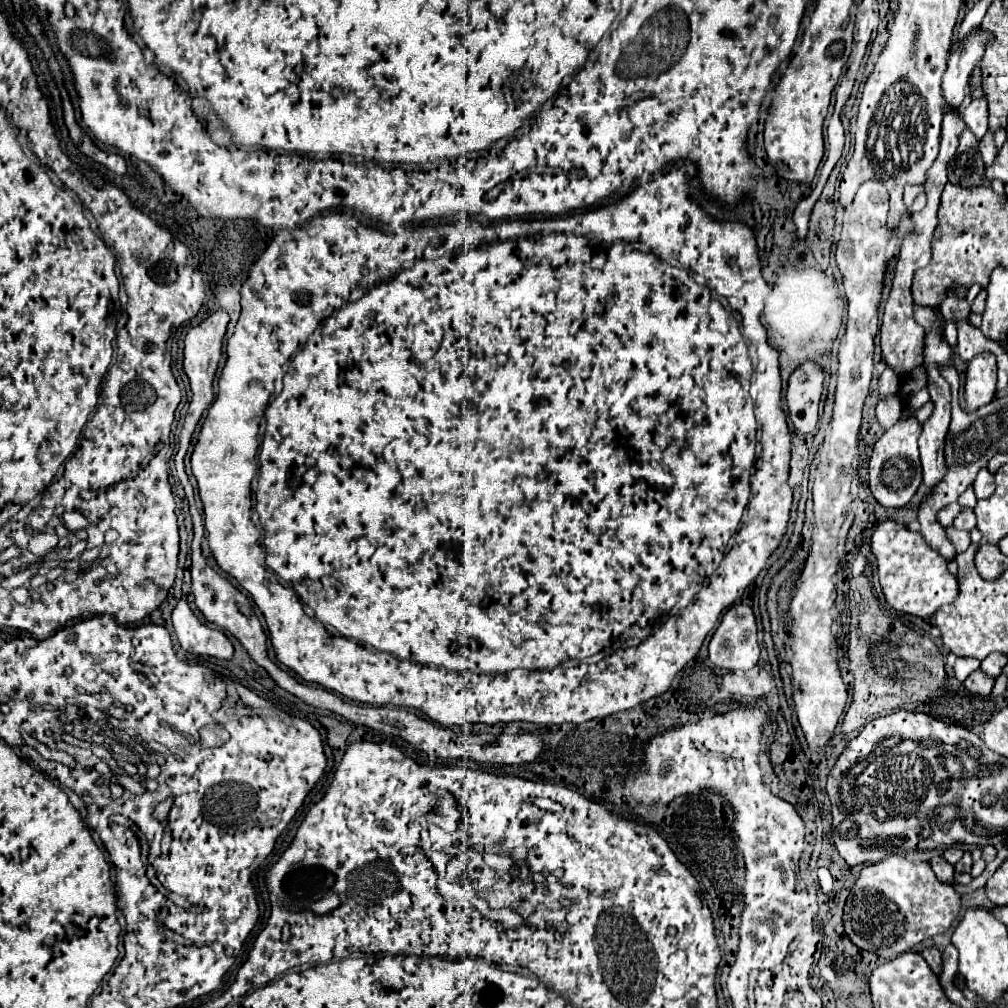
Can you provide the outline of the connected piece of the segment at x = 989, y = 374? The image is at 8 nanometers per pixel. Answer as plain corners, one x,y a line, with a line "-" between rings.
979,353
967,365
965,401
975,411
995,399
997,389
997,361
991,353

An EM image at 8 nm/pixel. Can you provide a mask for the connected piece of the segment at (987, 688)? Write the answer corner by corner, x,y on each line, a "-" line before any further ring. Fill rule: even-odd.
977,669
975,673
971,673
967,679
965,679
965,687
975,693
975,695
981,695
981,697
987,697
991,695
991,689
993,689
993,677
987,677
981,669

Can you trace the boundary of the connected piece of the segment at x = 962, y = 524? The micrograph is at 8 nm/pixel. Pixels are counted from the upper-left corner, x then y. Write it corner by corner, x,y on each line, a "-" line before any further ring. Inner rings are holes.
963,509
963,511
959,513
959,517
955,519
953,527
955,527
955,529
971,531
971,529
975,527
975,513
973,513
973,509

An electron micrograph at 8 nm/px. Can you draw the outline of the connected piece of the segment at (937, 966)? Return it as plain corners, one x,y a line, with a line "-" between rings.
929,947
929,949
925,949
921,955
923,955
923,959
931,965
931,969
939,975
939,971
941,971
941,951
939,951
937,947

